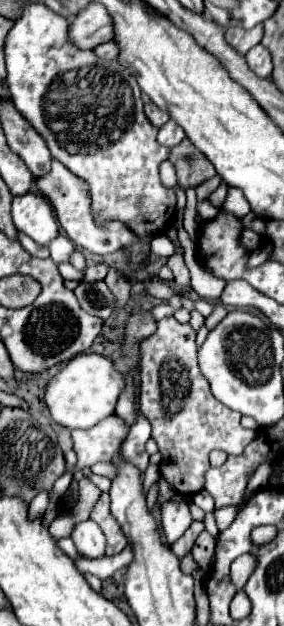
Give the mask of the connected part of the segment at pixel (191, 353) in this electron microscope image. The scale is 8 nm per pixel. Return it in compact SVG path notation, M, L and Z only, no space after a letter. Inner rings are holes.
M164 318L158 322L158 330L142 342L142 360L140 360L140 378L142 378L142 388L140 388L140 410L146 414L146 420L152 426L152 438L158 444L158 452L162 454L160 460L160 476L178 492L192 496L202 490L204 486L204 474L208 470L208 454L210 450L224 450L226 454L242 454L242 450L254 440L256 430L242 428L238 412L230 410L228 406L222 406L212 394L210 394L210 384L206 378L202 378L202 372L198 368L198 358L196 358L196 332L192 330L190 324L180 324L176 318Z

